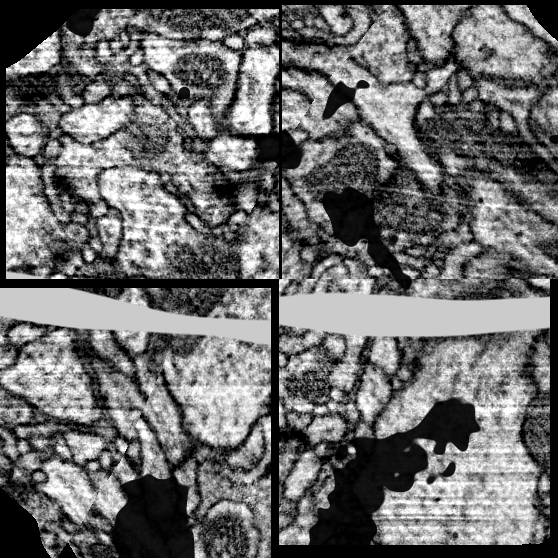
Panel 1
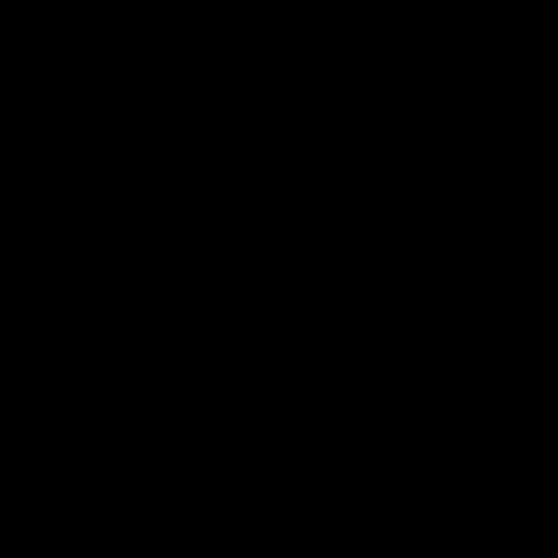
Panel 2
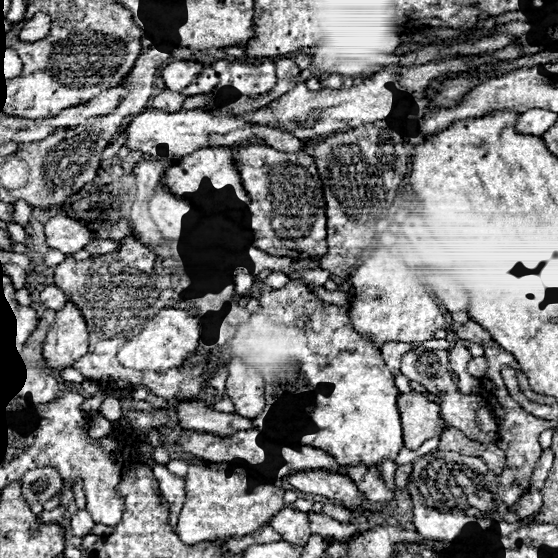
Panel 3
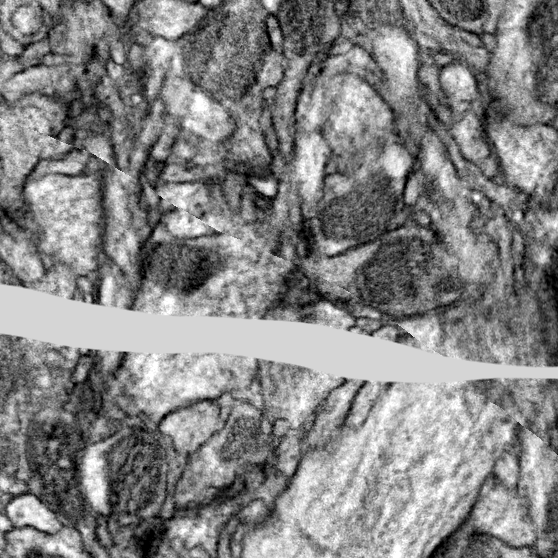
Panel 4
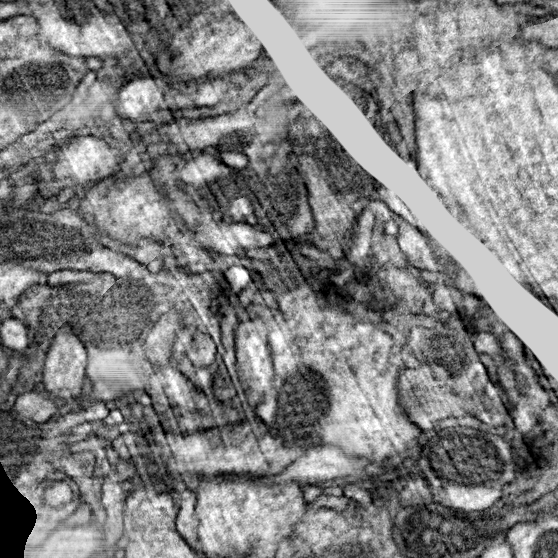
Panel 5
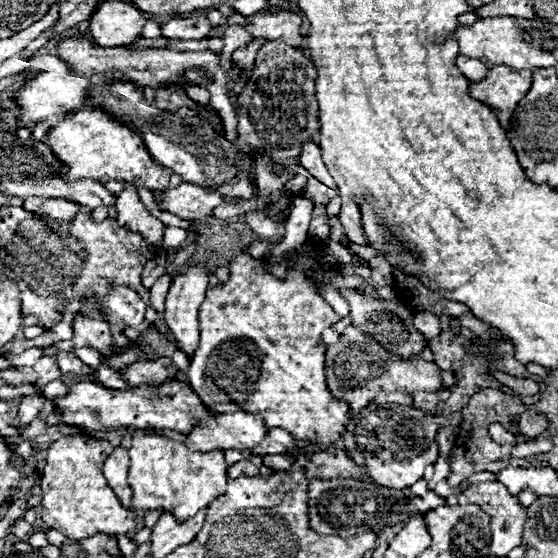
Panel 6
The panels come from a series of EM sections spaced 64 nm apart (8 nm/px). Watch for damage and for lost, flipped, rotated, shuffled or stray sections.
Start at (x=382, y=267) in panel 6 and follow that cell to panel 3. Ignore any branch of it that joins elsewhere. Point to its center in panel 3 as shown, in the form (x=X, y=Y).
(x=472, y=332)

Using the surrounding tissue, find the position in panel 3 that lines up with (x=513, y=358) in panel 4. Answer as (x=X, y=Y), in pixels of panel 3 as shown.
(x=459, y=78)

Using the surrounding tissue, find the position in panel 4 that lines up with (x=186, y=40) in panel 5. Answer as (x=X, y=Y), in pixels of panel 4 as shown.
(x=522, y=121)

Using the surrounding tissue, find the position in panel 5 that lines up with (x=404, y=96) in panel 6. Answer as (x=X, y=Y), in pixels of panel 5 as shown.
(x=502, y=95)

